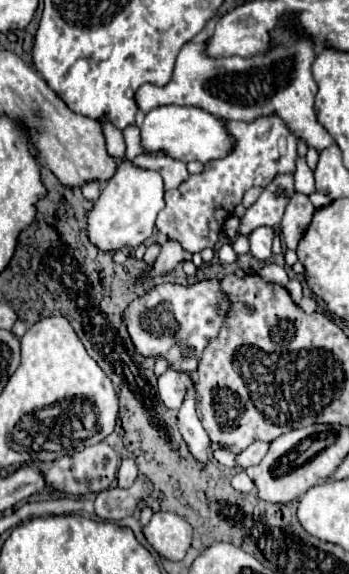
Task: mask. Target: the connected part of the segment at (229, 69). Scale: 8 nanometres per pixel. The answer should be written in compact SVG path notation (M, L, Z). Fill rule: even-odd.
M279 23L271 33L271 49L257 57L209 57L205 55L203 41L185 43L177 55L171 81L165 87L145 83L135 93L139 111L147 113L159 105L189 105L199 107L219 119L241 119L253 121L263 113L279 113L291 131L305 139L309 147L323 151L333 143L331 135L317 121L313 101L317 95L317 83L311 75L315 61L313 41L293 33L293 23Z

